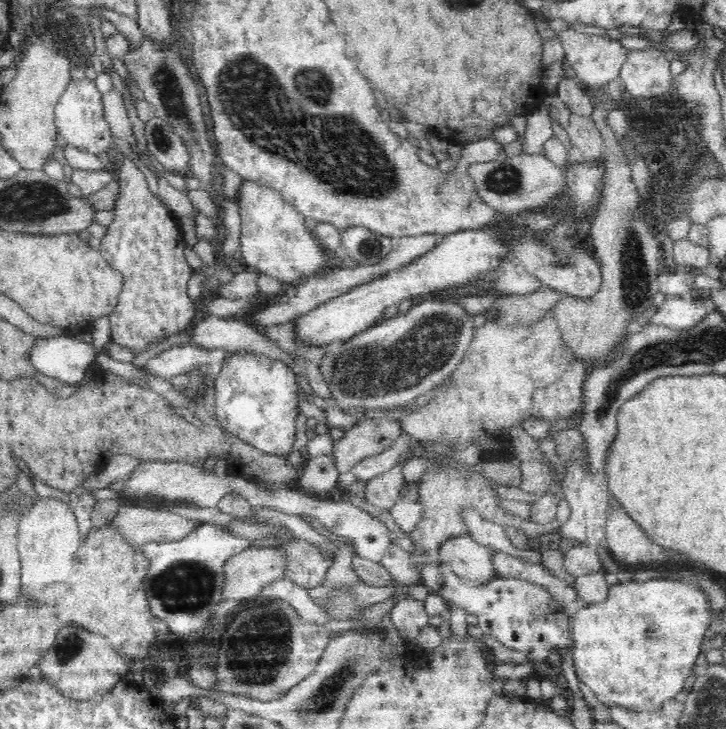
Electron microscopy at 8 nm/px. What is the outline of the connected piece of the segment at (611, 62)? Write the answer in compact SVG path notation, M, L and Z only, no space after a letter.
M573 29L562 31L560 35L566 62L570 64L574 76L586 84L588 90L598 92L614 78L619 78L619 74L626 60L626 52L618 39L611 39L605 35L586 34Z

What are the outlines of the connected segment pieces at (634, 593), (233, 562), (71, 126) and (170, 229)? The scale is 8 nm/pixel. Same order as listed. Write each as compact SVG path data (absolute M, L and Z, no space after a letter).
M670 578L648 579L648 581L644 583L630 580L609 587L609 595L604 602L601 602L600 604L585 605L571 613L575 642L573 660L578 682L584 684L584 686L588 686L601 702L615 702L616 704L623 706L626 710L658 710L658 708L662 706L662 702L674 699L674 696L681 692L684 682L686 682L686 678L688 678L688 674L691 674L694 671L692 666L694 666L694 662L696 662L696 658L698 658L702 638L704 638L704 634L706 634L706 630L708 630L708 624L710 624L707 604L708 601L706 600L704 591L694 589L682 581L671 580Z
M249 545L232 554L222 566L223 600L252 599L263 587L280 580L282 557L263 545Z
M86 75L78 80L70 78L66 82L66 88L62 90L62 95L54 106L54 124L60 138L78 150L97 155L108 153L112 146L113 132L105 119L104 96L98 91L94 79Z
M123 159L117 181L110 222L105 227L98 249L108 264L123 274L116 309L109 315L111 338L138 353L148 346L146 342L163 341L194 323L198 305L187 295L191 267L184 255L191 243L185 239L181 223L150 191L144 173L133 161Z

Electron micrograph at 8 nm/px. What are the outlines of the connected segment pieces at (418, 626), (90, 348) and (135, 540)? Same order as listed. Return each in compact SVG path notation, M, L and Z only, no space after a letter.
M402 599L392 604L392 608L386 614L390 624L398 630L404 641L417 638L430 619L424 611L424 601L411 599Z
M64 334L38 341L32 359L34 367L46 377L58 379L70 388L80 388L89 368L96 364L100 354L101 348L94 342L86 343Z
M122 502L109 523L130 546L144 542L174 542L184 538L192 528L190 519L168 508L151 509Z

